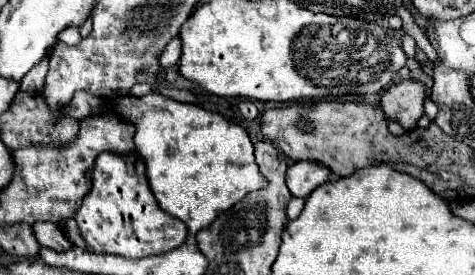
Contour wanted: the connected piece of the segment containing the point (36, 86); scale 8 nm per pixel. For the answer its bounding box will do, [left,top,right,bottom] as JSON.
[20,58,48,94]

